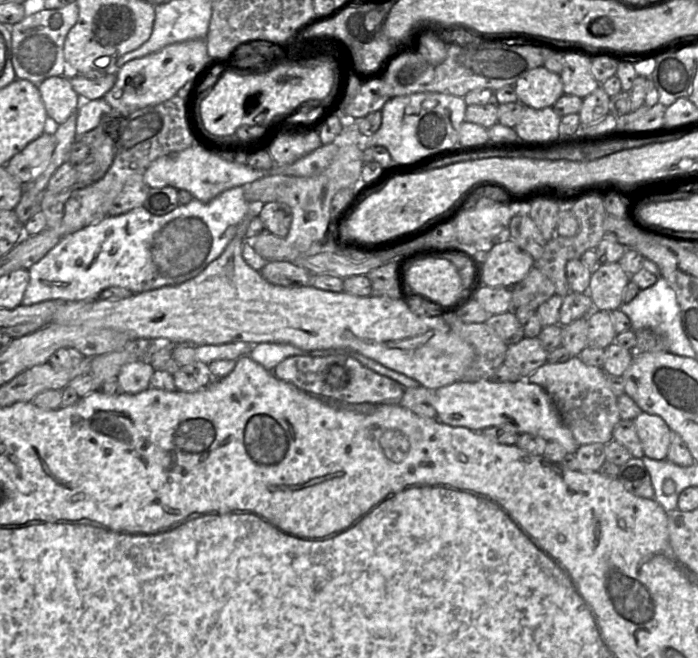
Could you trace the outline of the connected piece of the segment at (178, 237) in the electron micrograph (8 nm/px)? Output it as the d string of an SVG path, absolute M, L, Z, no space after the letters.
M242 186L234 187L222 192L209 202L202 202L194 198L191 202L185 205L179 205L176 209L165 215L154 215L149 212L144 206L134 208L127 213L117 216L107 216L103 220L89 225L77 232L67 235L52 248L42 259L29 268L29 283L24 292L21 305L34 305L46 300L63 299L66 301L88 301L99 298L99 294L109 287L122 287L130 290L132 293L141 293L165 286L174 286L186 282L201 272L206 267L222 255L227 246L233 240L238 232L239 225L247 216L250 209L250 204L245 199L245 188Z

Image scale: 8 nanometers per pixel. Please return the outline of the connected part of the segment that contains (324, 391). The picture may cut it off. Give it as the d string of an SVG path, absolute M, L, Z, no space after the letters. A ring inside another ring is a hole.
M292 356L280 362L273 373L278 379L311 395L351 404L399 404L405 391L398 382L370 370L349 356Z

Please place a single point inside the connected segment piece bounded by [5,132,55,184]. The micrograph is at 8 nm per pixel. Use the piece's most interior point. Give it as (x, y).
(27, 164)

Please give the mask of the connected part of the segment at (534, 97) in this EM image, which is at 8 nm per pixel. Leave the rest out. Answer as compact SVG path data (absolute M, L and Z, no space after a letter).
M544 66L528 71L516 81L514 88L518 101L533 109L552 107L564 94L560 74Z

